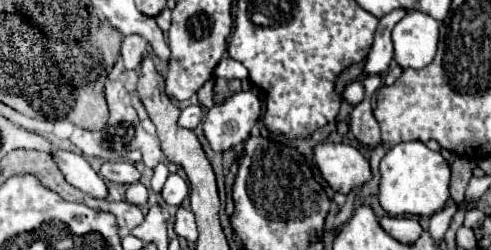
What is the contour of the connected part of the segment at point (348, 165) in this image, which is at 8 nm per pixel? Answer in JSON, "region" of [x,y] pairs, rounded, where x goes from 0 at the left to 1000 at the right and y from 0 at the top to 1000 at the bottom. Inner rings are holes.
{"region":[[[650,572],[642,652],[658,716],[690,772],[711,772],[756,724],[760,692],[739,612],[703,572]]]}

